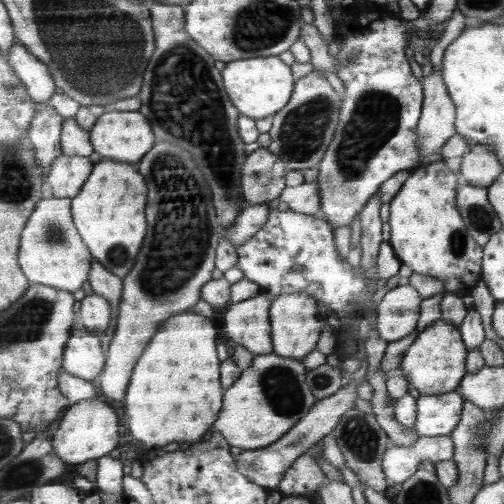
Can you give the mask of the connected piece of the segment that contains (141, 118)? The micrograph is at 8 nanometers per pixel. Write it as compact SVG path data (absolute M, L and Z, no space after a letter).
M140 111L108 112L92 128L91 136L99 156L124 162L138 162L156 146L154 128Z

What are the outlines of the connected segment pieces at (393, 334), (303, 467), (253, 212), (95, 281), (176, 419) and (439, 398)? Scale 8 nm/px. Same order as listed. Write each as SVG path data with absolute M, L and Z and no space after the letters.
M409 284L393 286L377 306L376 330L387 344L400 341L419 328L424 299Z
M306 452L300 455L284 473L276 490L282 496L301 496L304 492L314 492L327 480L322 471L316 466L312 453Z
M268 203L246 206L243 213L239 215L236 224L227 229L225 238L230 239L234 245L240 246L266 224L270 212Z
M96 259L92 264L89 282L92 284L94 292L106 296L112 302L113 320L115 323L118 322L120 306L122 306L122 298L124 296L125 279L116 276L100 260Z
M188 310L172 316L168 321L164 321L164 325L160 325L160 332L152 340L152 346L148 346L144 358L140 358L140 366L135 368L122 410L129 416L129 430L135 443L148 448L166 446L172 442L188 446L201 442L200 438L206 436L216 424L224 406L224 388L220 376L223 360L218 352L220 328L216 327L212 320L212 317L206 318Z
M458 390L439 395L421 395L417 399L416 429L420 437L446 436L462 420L466 400Z

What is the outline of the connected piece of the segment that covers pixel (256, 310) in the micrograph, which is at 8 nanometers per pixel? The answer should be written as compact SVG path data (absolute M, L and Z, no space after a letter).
M265 293L228 306L225 332L236 345L254 355L274 352L271 334L271 301Z

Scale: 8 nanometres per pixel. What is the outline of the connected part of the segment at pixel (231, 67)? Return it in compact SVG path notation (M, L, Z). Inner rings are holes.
M278 56L236 60L227 66L223 72L227 92L241 115L253 119L272 117L291 101L295 89L294 78L290 66L284 64Z

